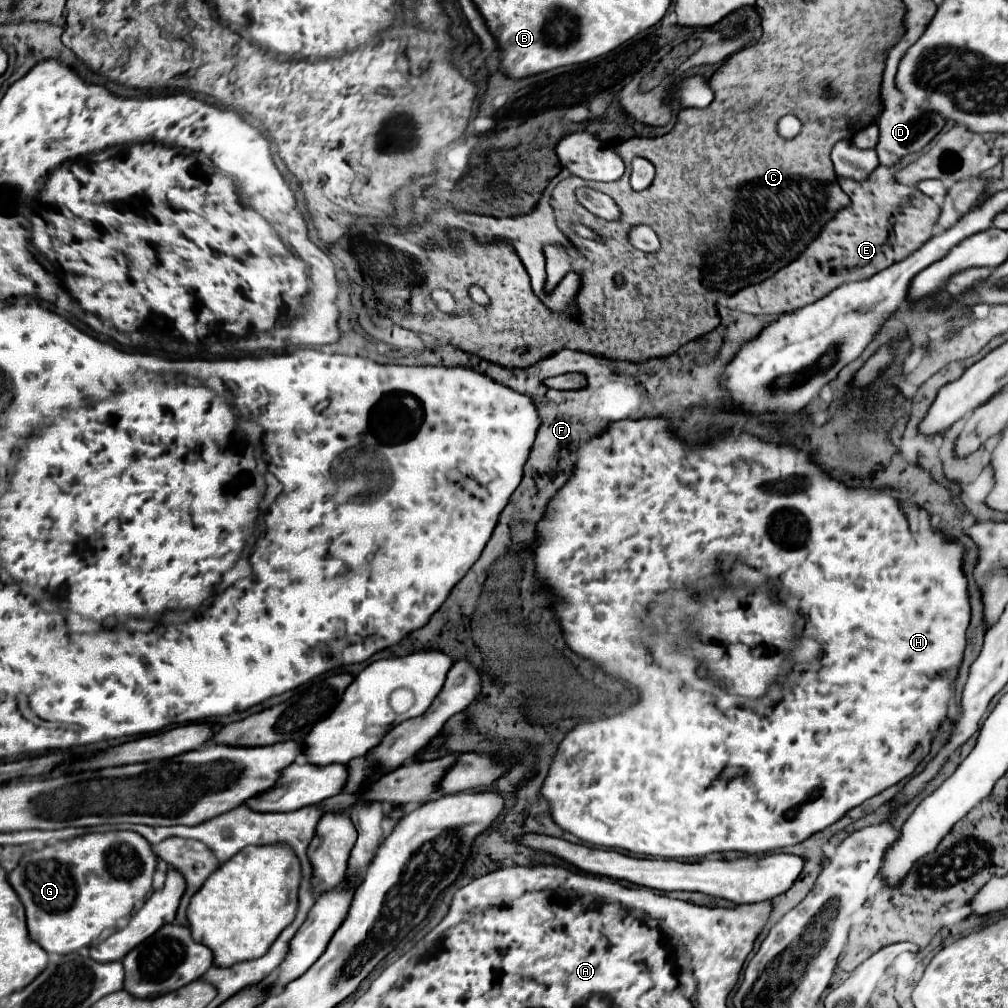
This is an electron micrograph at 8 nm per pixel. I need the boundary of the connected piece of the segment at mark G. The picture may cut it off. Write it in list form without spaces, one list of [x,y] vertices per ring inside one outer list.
[[[87,833],[71,841],[57,841],[55,845],[27,853],[9,873],[9,883],[19,893],[19,899],[25,905],[29,937],[47,953],[67,955],[81,947],[93,945],[93,941],[97,941],[105,929],[115,929],[117,921],[133,911],[135,901],[147,897],[153,891],[155,867],[157,855],[153,853],[149,841],[143,839],[139,833]]]

